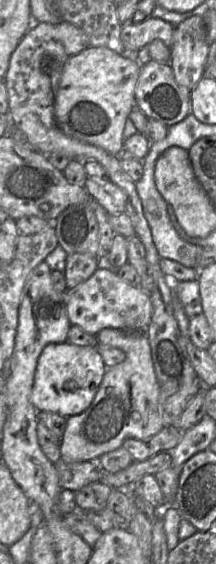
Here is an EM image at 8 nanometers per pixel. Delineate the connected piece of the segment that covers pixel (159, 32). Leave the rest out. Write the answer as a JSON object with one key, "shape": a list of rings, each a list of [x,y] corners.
{"shape":[[[148,16],[144,21],[140,23],[125,23],[122,24],[121,27],[121,39],[123,41],[124,46],[128,50],[138,51],[142,47],[148,45],[155,39],[160,39],[164,42],[164,44],[170,48],[173,42],[173,35],[174,35],[174,28],[175,26],[170,24],[169,22]]]}

